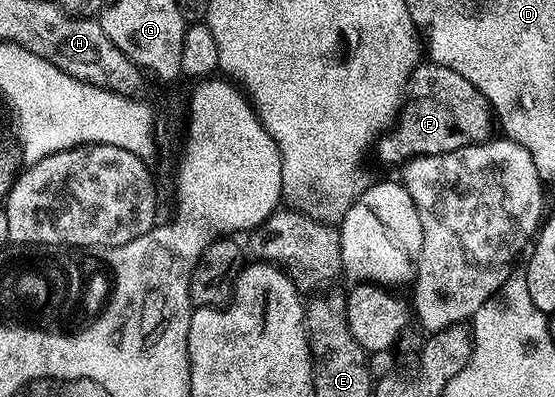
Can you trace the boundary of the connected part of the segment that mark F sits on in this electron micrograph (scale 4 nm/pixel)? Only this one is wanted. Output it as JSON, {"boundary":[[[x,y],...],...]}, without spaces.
{"boundary":[[[422,61],[414,68],[410,79],[406,82],[404,98],[392,126],[385,133],[378,135],[376,139],[378,159],[382,163],[405,165],[424,155],[452,153],[456,149],[464,149],[468,145],[485,143],[492,135],[490,123],[492,127],[490,104],[470,81],[460,77],[460,73],[456,73],[456,69],[448,69],[433,61]]]}

